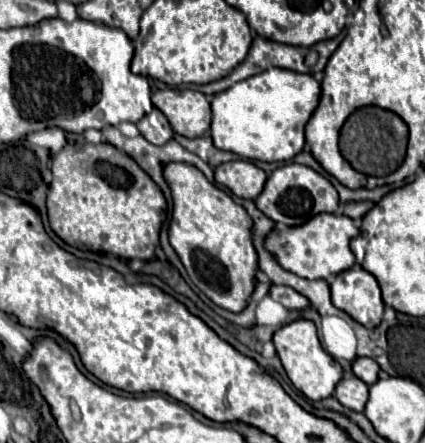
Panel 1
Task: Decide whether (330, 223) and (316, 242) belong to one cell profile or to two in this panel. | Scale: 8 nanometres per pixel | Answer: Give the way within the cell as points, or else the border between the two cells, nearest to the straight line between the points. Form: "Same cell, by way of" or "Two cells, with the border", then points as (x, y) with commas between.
Same cell, by way of (323, 229)

